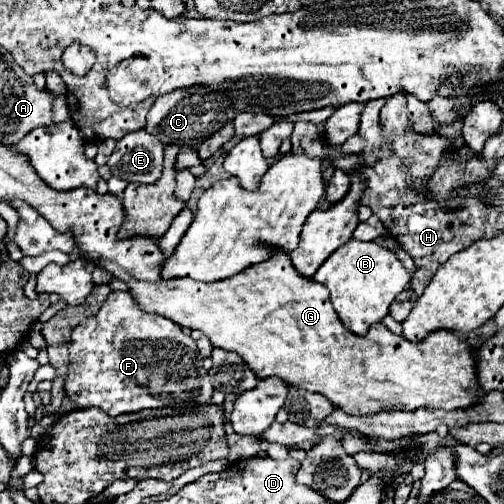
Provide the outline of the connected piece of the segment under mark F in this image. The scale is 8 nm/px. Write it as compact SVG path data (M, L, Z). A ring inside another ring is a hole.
M111 292L101 310L73 330L69 352L71 352L71 364L65 382L67 396L79 408L97 406L109 416L139 412L145 408L195 408L209 404L215 390L203 368L203 358L193 338L183 334L181 326L175 324L173 320L159 314L143 312L129 292ZM153 366L159 370L165 368L165 376L153 378L151 376Z

